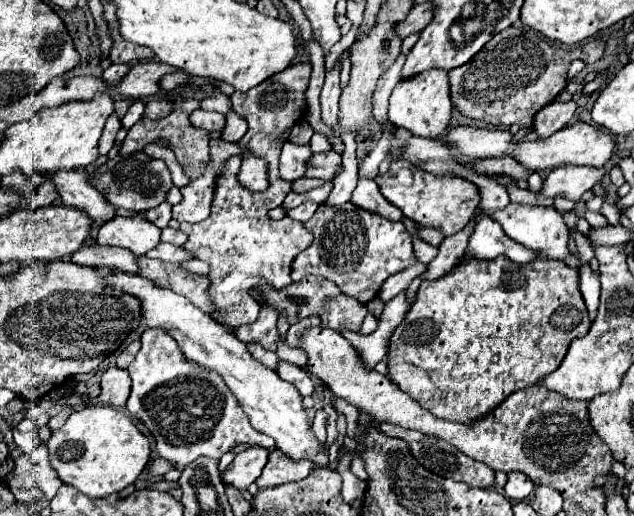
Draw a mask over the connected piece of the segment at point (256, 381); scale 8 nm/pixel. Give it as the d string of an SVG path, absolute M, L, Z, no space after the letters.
M112 272L110 284L114 288L122 288L124 292L134 294L142 302L142 318L150 328L164 328L174 336L174 340L180 344L184 356L188 360L198 362L200 366L208 370L216 370L228 384L228 388L238 398L242 410L248 414L250 424L268 436L276 440L276 448L284 452L292 460L310 460L314 468L326 468L328 466L328 452L326 444L318 442L314 436L306 408L302 406L300 392L290 384L284 382L274 370L262 368L262 364L256 364L256 360L246 352L246 344L240 342L234 334L226 332L212 316L206 316L200 312L190 300L184 296L178 296L170 292L168 288L158 288L156 284L150 284L150 280L134 274L126 276L124 272Z

